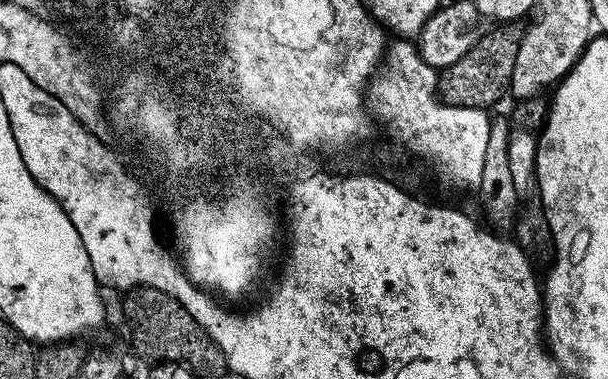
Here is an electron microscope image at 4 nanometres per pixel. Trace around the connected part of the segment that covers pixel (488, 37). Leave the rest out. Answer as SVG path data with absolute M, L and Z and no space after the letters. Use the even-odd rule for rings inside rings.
M504 22L493 28L496 29L481 36L473 48L458 58L458 62L439 73L438 95L445 104L488 110L491 104L509 95L514 61L518 59L518 46L524 37L524 28L516 22Z

